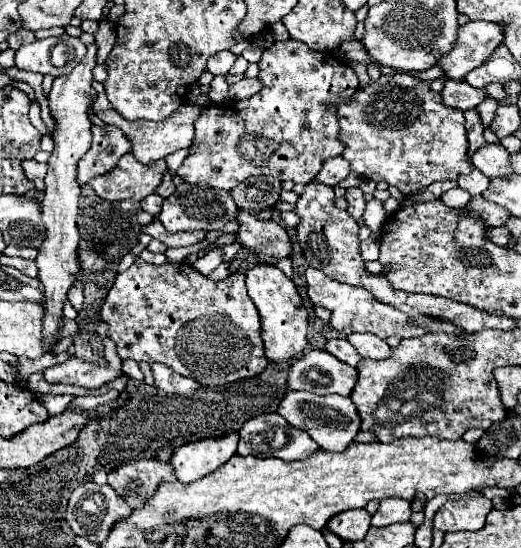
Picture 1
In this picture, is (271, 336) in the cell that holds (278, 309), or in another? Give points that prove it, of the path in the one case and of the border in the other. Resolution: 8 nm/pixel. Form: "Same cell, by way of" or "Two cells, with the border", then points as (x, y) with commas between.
Same cell, by way of (275, 323)

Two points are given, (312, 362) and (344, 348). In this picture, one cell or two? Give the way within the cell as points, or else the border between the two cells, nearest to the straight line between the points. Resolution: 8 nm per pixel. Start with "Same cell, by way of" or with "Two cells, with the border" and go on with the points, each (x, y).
Two cells, with the border (325, 349), (328, 352), (330, 352), (332, 356), (338, 358), (338, 360), (341, 360), (342, 362), (349, 364), (350, 366), (357, 367)

